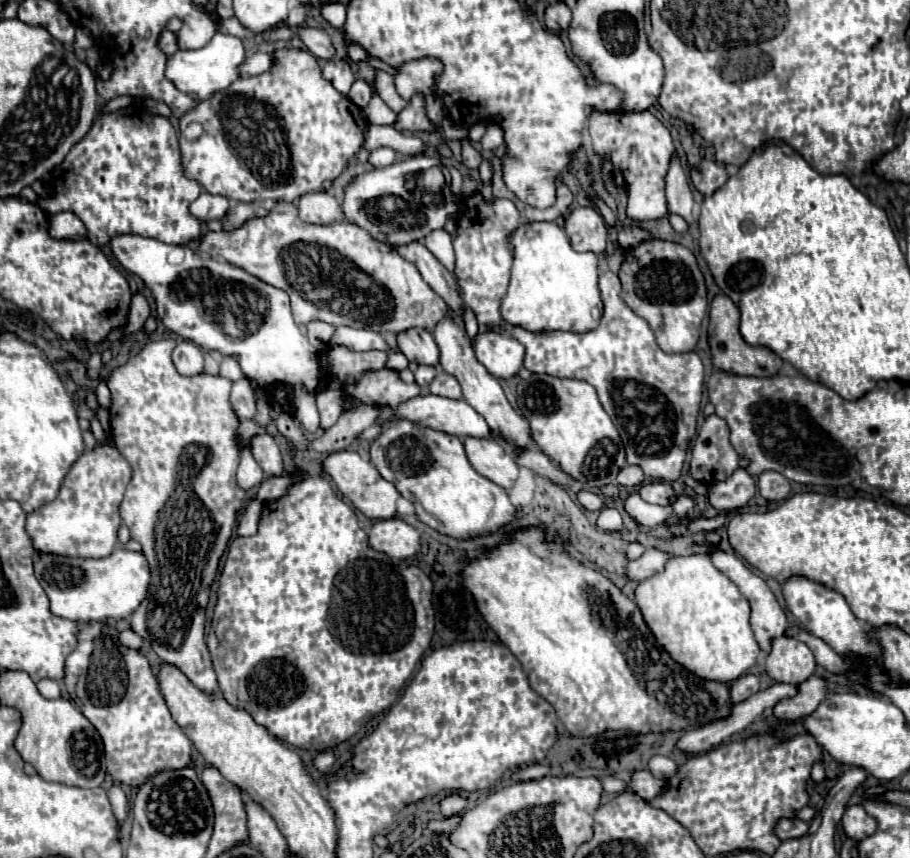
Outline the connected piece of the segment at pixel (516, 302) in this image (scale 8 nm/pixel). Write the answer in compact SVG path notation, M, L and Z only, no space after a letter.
M555 222L519 225L509 235L509 241L513 247L513 264L507 293L501 301L503 321L531 333L593 331L603 315L597 289L597 255L575 251L564 229Z

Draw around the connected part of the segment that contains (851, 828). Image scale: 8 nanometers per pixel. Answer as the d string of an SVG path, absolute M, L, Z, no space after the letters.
M849 805L843 813L843 829L849 837L863 841L865 835L873 835L877 831L877 821L867 815L867 811L861 805Z

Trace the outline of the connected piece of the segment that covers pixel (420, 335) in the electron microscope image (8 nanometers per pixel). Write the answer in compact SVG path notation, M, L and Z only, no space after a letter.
M413 327L407 331L397 333L397 347L399 351L419 365L437 365L439 363L439 349L433 335L425 329Z

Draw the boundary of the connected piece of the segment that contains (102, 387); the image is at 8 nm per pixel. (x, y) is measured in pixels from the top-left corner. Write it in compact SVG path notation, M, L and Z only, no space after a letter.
M99 381L99 387L97 387L97 399L99 399L99 405L103 407L103 409L109 409L111 407L111 393L109 393L109 389L107 389L107 383L105 381Z

